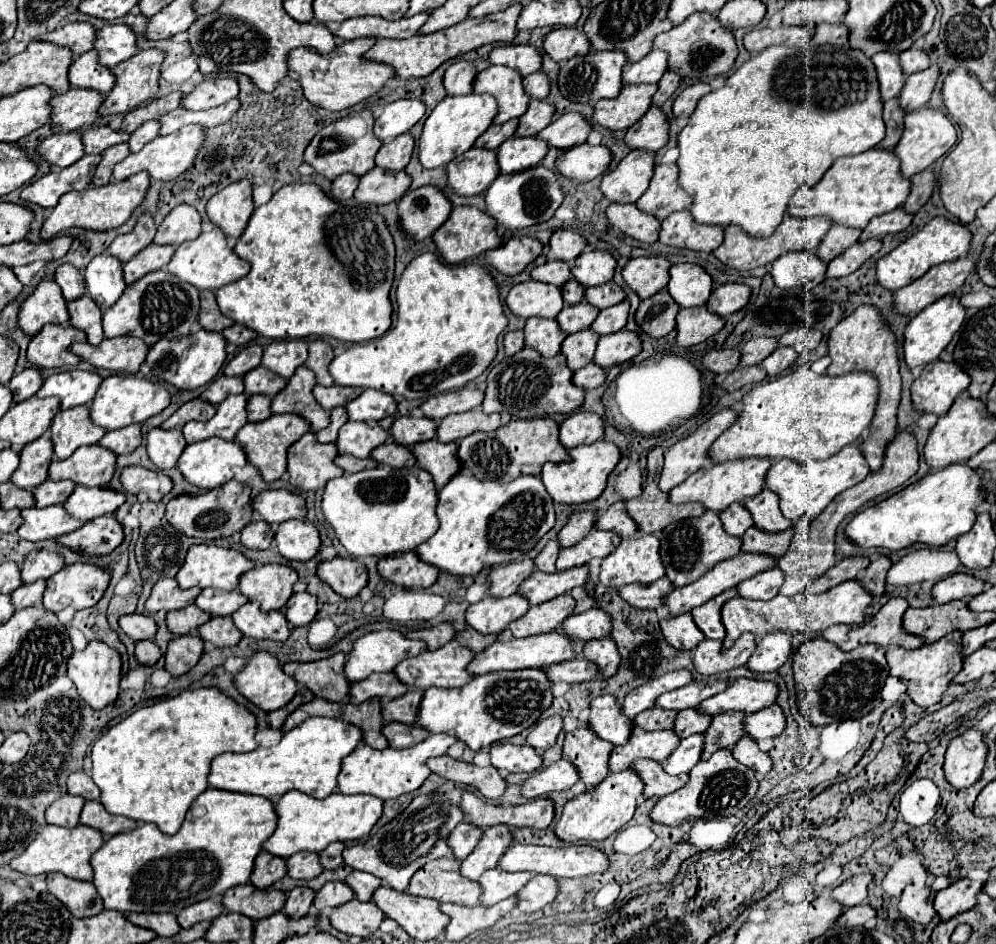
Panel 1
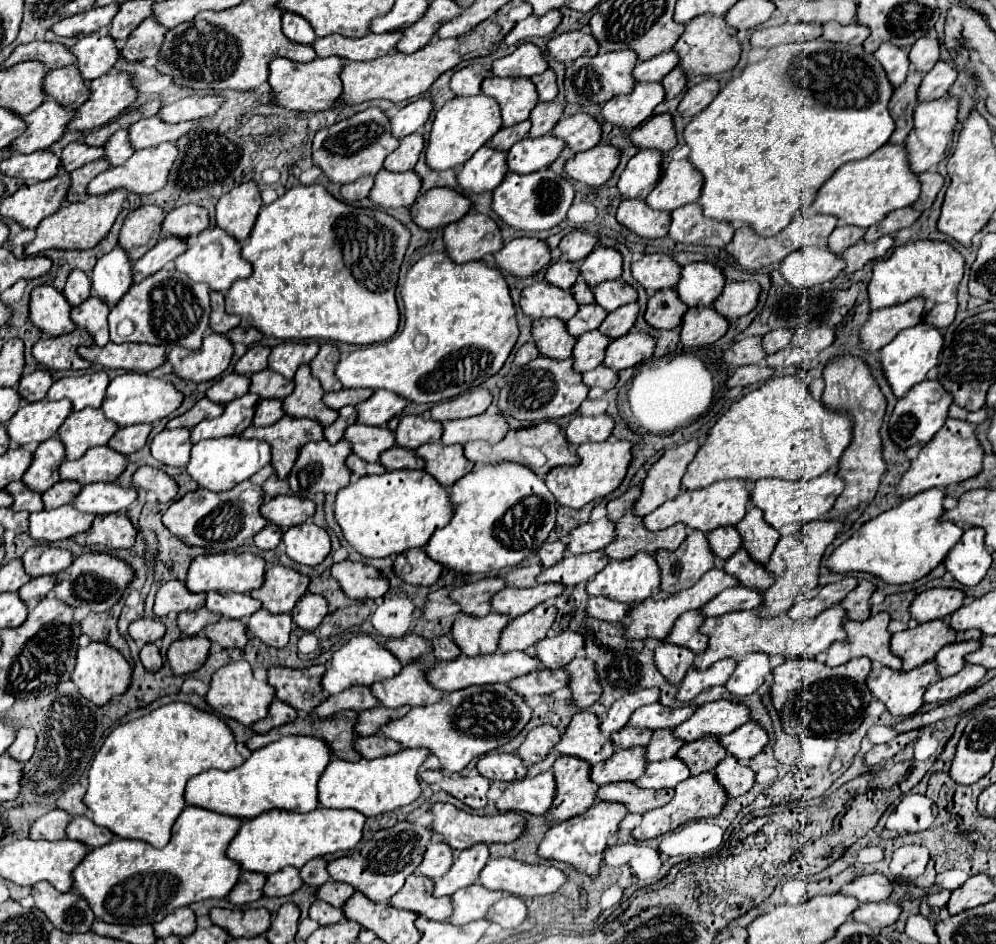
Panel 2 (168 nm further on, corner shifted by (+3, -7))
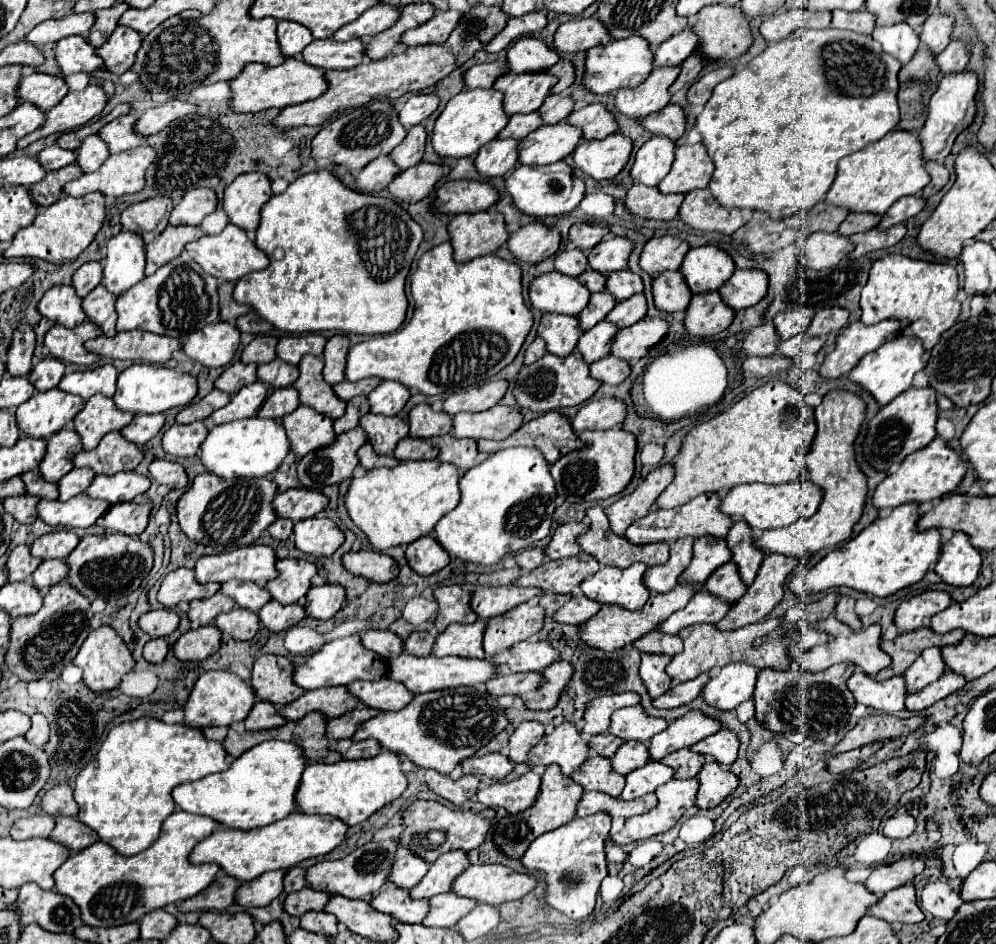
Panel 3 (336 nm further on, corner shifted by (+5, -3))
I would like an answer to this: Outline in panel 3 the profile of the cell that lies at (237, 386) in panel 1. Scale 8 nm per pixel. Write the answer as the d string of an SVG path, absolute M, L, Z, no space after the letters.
M234 362L230 368L226 368L222 372L222 376L216 380L216 388L224 390L228 394L236 394L242 386L252 384L258 380L256 376L256 364L242 364L242 362Z

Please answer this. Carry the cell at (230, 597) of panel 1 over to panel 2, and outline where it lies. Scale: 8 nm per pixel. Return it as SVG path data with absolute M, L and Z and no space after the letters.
M208 592L206 594L206 608L210 612L216 612L224 618L234 618L242 620L256 610L262 608L258 600L254 600L248 594L234 594L234 592Z

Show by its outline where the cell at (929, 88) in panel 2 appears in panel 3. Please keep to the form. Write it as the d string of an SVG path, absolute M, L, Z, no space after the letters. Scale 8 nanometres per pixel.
M952 40L948 48L936 56L942 68L942 74L962 72L968 64L968 58L970 58L970 44L964 40Z

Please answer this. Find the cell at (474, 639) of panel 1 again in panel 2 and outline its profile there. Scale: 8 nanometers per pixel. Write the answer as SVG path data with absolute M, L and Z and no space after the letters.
M444 634L444 636L438 636L438 638L432 638L432 644L434 644L434 656L440 658L440 660L456 660L462 650L458 648L458 644L452 640L450 634Z

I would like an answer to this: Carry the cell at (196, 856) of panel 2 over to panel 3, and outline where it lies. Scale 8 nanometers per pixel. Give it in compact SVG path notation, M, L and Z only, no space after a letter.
M180 810L172 812L162 822L160 838L144 852L120 856L114 848L108 848L108 844L94 842L92 846L72 854L54 872L54 890L74 900L86 926L110 928L138 922L146 912L196 896L214 880L220 868L216 868L216 864L194 866L188 862L188 854L216 828L218 824L212 824L206 816L192 816L190 812Z

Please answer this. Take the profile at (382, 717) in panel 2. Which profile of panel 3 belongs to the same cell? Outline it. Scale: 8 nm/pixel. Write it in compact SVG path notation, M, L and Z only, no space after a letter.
M356 708L340 718L334 718L332 722L326 724L326 736L334 738L334 740L342 740L342 738L352 738L354 732L360 728L360 724L364 724L366 720L370 720L372 716L376 716L380 712L372 710L372 708Z

